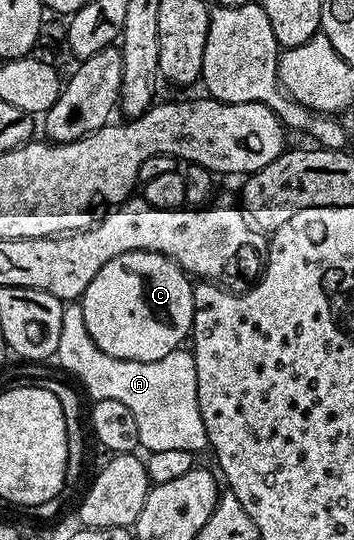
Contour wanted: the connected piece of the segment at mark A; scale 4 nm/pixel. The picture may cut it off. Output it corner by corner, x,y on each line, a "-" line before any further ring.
68,302
64,304
62,335
58,337
55,359
80,379
79,387
85,393
88,391
93,401
114,398
114,402
122,402
132,411
138,422
141,449
148,452
186,450
199,454
208,448
206,426
198,406
198,374
191,351
177,350
154,362
110,358
110,354
98,350
94,338
90,338
83,307

